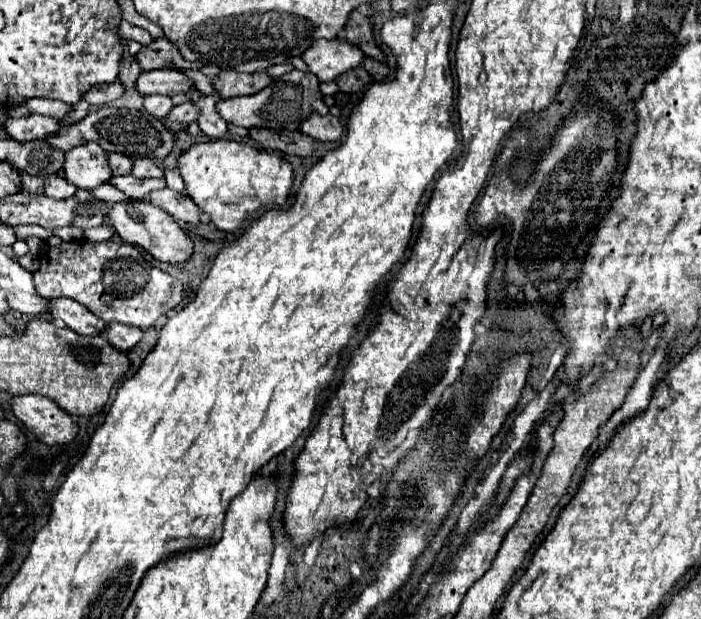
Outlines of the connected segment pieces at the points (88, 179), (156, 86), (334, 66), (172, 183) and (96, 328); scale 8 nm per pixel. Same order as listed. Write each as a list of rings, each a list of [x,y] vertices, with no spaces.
[[[82,143],[82,147],[66,151],[64,173],[66,181],[78,189],[94,189],[112,177],[106,151],[98,143]]]
[[[154,69],[154,71],[144,71],[138,79],[136,79],[136,91],[142,95],[168,95],[174,97],[178,93],[184,93],[192,87],[192,81],[178,73],[178,71],[170,71],[170,69]]]
[[[318,39],[302,53],[302,59],[320,81],[334,81],[340,73],[360,65],[364,53],[344,39]]]
[[[164,169],[164,177],[166,177],[166,183],[170,189],[176,189],[176,191],[184,191],[184,183],[182,183],[182,177],[178,171],[172,171],[172,169]]]
[[[50,299],[48,301],[48,313],[52,319],[64,321],[70,329],[74,329],[80,335],[98,335],[104,329],[104,321],[92,315],[84,305],[76,303],[74,299]]]

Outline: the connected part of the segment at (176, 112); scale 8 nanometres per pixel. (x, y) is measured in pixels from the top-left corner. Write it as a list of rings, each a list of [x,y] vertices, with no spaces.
[[[186,101],[182,105],[172,107],[172,111],[166,115],[166,119],[172,123],[190,123],[190,121],[198,119],[198,109]]]

